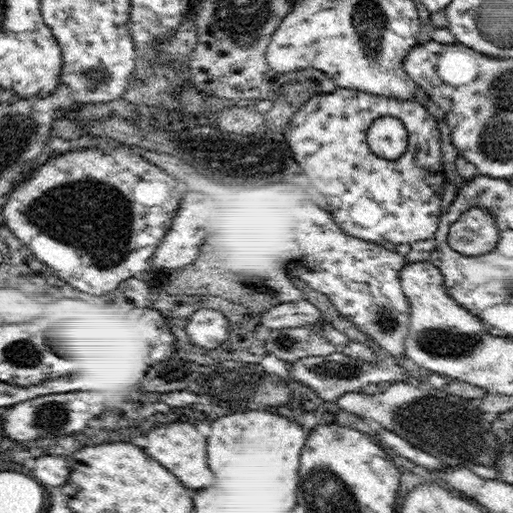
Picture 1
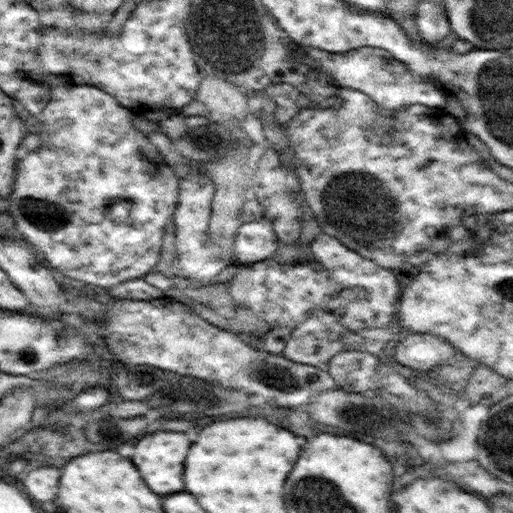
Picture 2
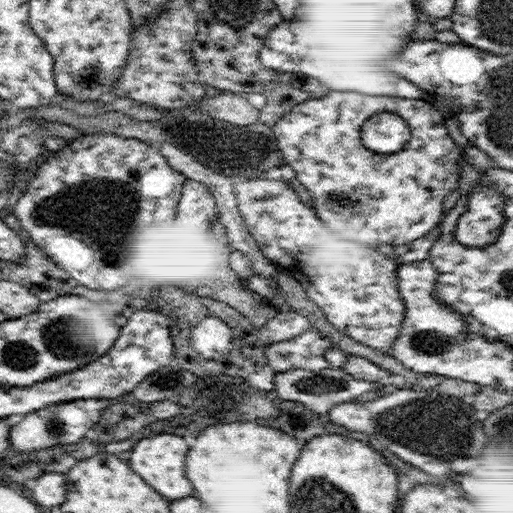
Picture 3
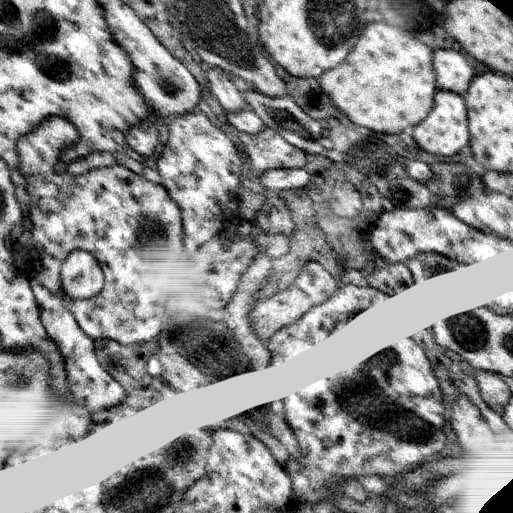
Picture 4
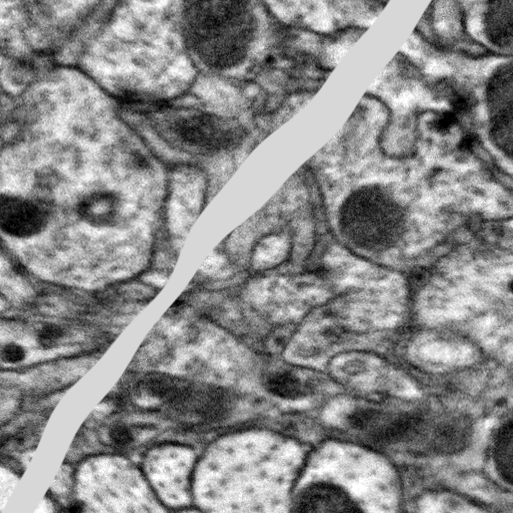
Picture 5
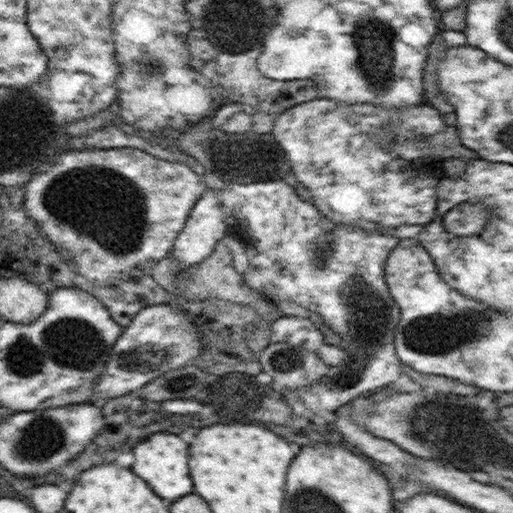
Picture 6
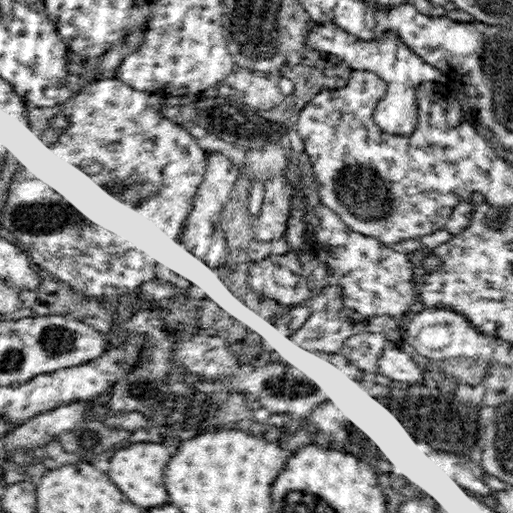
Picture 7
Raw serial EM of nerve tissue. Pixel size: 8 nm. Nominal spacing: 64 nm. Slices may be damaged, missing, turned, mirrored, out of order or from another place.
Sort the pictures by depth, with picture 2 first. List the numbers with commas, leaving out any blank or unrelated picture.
2, 5, 7, 4, 3, 1, 6

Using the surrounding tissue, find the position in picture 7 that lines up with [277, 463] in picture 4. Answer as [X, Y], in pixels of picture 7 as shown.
[159, 90]

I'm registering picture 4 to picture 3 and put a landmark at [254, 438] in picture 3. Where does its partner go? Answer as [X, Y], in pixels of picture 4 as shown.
[356, 105]

